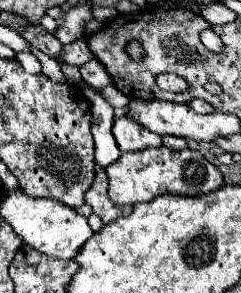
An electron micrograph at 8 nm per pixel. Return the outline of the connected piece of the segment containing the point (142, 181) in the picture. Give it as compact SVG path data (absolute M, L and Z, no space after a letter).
M166 146L160 148L146 148L140 152L130 152L122 154L112 166L106 168L110 186L108 186L108 196L114 204L124 206L124 204L138 204L138 202L150 202L152 198L172 192L180 196L200 196L208 194L224 184L222 172L210 164L200 152L196 150L172 150Z

